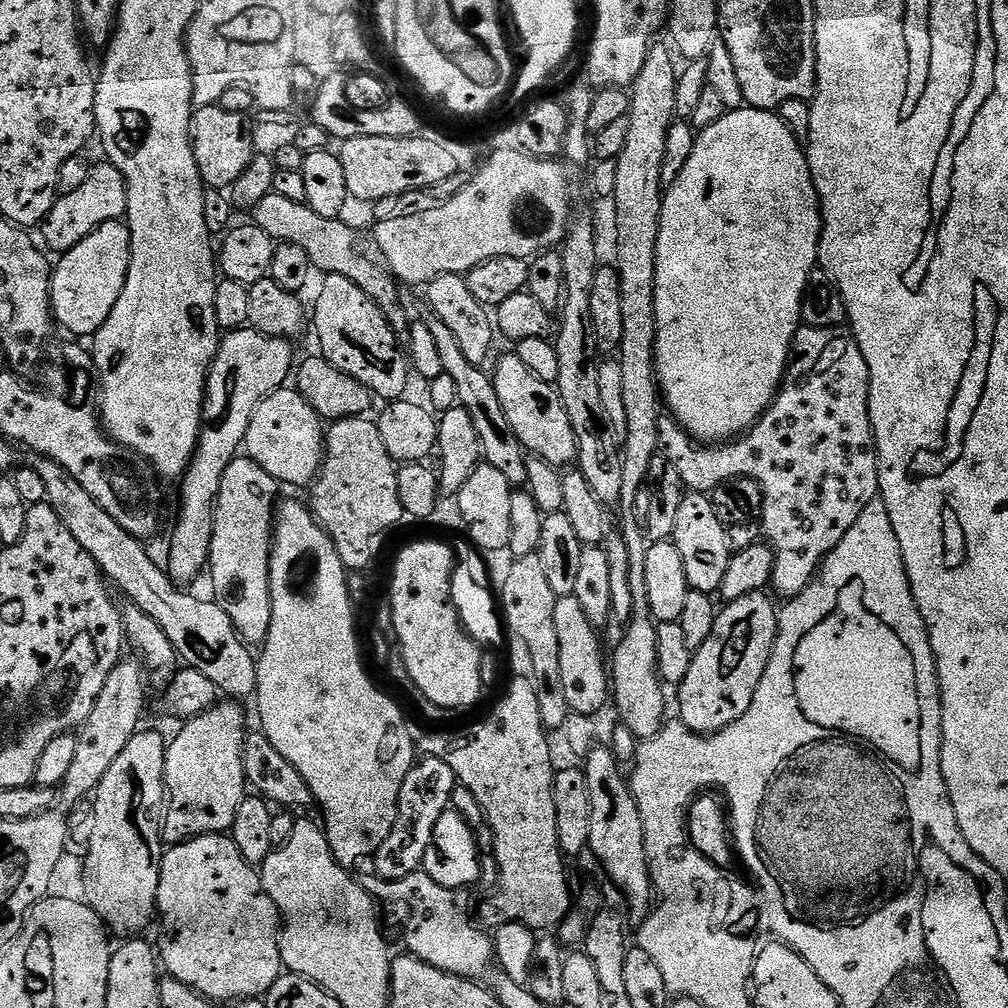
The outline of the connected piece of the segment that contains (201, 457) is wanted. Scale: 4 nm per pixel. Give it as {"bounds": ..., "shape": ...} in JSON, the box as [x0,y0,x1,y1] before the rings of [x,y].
{"bounds":[166,326,294,586],"shape":[[[251,326],[232,330],[220,341],[216,361],[208,372],[204,387],[204,419],[200,425],[200,437],[196,452],[188,462],[188,469],[179,481],[180,517],[172,532],[172,545],[168,548],[166,571],[177,586],[188,586],[208,567],[210,542],[214,538],[214,514],[218,490],[222,486],[222,474],[226,466],[241,451],[246,434],[250,430],[250,418],[254,410],[277,388],[289,383],[294,372],[292,348],[282,336],[267,336]]]}

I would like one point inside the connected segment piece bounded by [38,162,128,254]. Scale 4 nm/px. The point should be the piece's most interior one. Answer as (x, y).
(103, 198)

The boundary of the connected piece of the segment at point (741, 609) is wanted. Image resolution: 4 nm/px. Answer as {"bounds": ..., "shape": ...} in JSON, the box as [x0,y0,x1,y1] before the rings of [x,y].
{"bounds":[678,591,780,734],"shape":[[[767,591],[751,592],[737,600],[729,600],[717,611],[714,630],[710,630],[710,638],[702,642],[697,652],[692,653],[690,668],[686,678],[678,685],[680,692],[679,723],[697,734],[715,734],[730,726],[746,710],[750,710],[750,702],[754,702],[754,694],[758,690],[758,682],[762,682],[762,674],[766,674],[766,666],[770,662],[772,647],[776,641],[776,632],[780,629],[777,605],[772,605]]]}

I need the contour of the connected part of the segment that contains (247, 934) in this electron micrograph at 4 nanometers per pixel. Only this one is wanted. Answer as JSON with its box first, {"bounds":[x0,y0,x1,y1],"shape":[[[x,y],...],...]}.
{"bounds":[156,834,282,1002],"shape":[[[217,834],[214,836],[195,836],[192,840],[181,840],[180,843],[171,845],[163,853],[160,862],[160,881],[158,882],[158,894],[156,895],[156,911],[158,913],[158,924],[160,920],[160,948],[158,944],[158,960],[171,979],[182,982],[188,988],[199,992],[206,999],[219,1002],[219,1000],[254,1000],[267,997],[270,986],[282,975],[280,962],[280,912],[276,903],[270,898],[260,880],[260,873],[253,865],[238,854],[238,846],[234,846],[231,835]]]}

